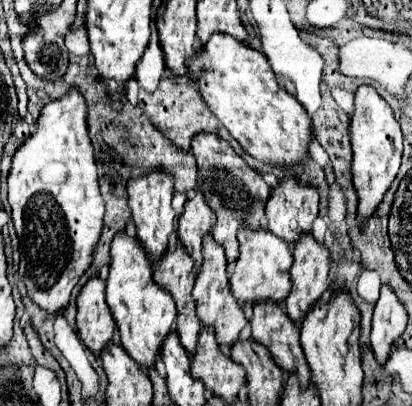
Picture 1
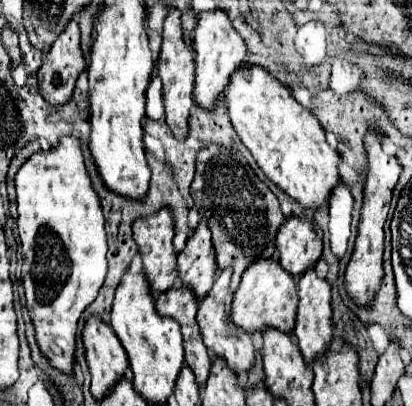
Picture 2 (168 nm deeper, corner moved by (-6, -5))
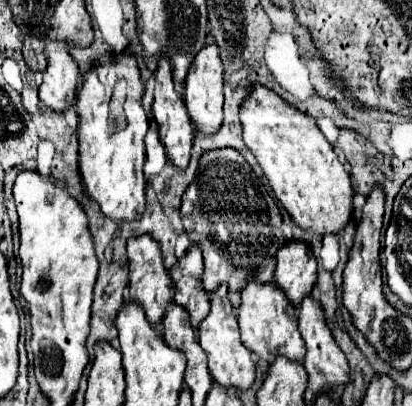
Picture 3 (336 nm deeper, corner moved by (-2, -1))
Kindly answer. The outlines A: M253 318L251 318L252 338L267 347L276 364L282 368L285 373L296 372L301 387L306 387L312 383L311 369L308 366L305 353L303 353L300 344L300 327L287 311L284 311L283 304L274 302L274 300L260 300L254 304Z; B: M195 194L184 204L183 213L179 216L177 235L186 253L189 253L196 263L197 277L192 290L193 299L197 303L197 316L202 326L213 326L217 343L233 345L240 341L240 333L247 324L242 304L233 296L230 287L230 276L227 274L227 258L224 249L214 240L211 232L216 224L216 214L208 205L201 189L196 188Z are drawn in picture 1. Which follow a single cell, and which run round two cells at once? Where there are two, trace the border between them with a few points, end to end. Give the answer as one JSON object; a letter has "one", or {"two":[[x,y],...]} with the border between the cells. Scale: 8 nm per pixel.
{"A":"one","B":{"two":[[209,233],[201,239],[202,261],[197,270]]}}

